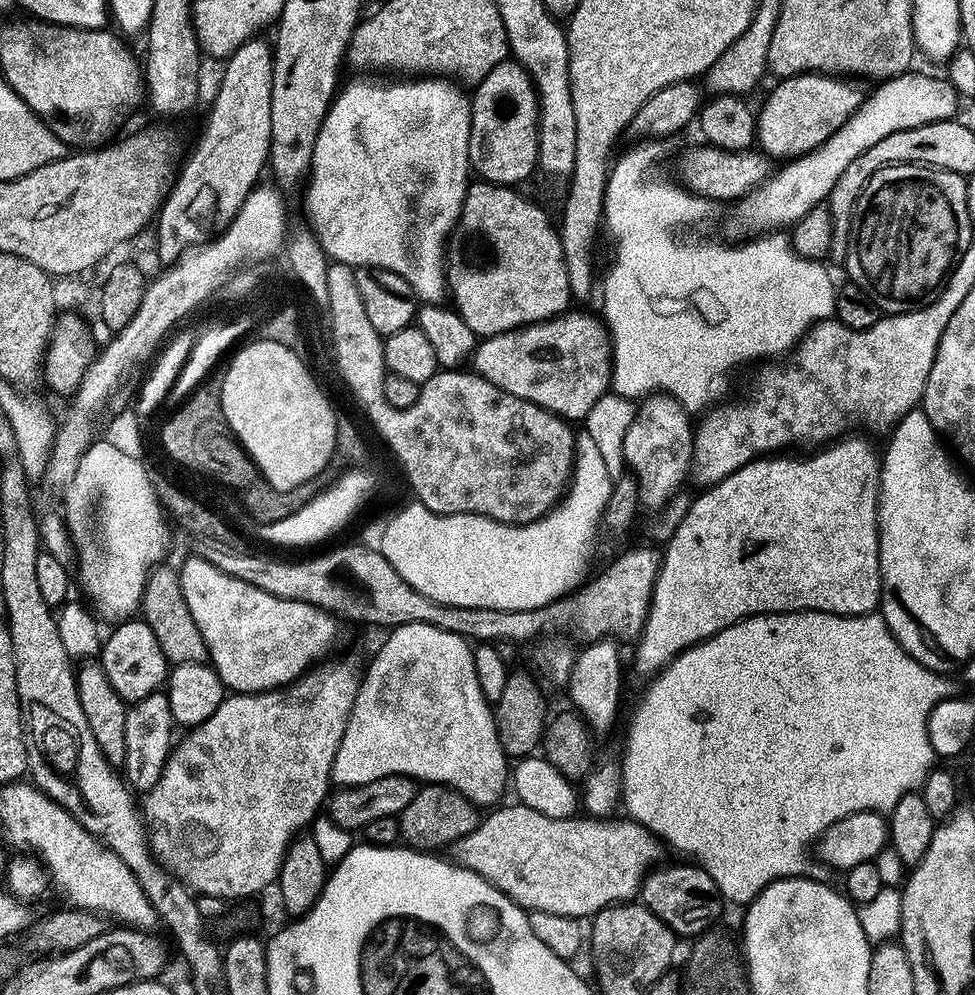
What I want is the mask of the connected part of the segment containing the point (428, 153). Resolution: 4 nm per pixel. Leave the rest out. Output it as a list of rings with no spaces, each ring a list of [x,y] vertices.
[[[396,78],[393,84],[383,84],[380,80],[356,80],[353,84],[348,84],[339,89],[338,95],[331,101],[331,107],[324,116],[321,123],[320,133],[317,135],[317,144],[314,146],[310,175],[307,177],[306,185],[308,189],[304,192],[304,208],[308,211],[308,220],[312,223],[311,231],[314,233],[321,250],[325,253],[329,261],[337,264],[350,264],[353,268],[385,268],[393,271],[394,274],[401,275],[408,283],[408,288],[414,293],[417,301],[425,305],[439,305],[444,296],[444,291],[449,291],[449,278],[446,275],[446,245],[452,235],[452,230],[456,223],[460,221],[460,211],[464,209],[468,196],[468,176],[470,177],[470,165],[468,162],[468,147],[470,146],[470,134],[472,133],[472,102],[469,93],[459,83],[448,78]]]

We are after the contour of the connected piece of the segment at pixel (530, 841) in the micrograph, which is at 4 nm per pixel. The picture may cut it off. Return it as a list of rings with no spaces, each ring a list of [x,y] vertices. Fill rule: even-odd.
[[[519,802],[513,804],[505,803],[503,806],[497,807],[489,816],[485,815],[480,821],[479,827],[473,830],[466,838],[462,838],[454,845],[455,863],[461,868],[468,868],[469,871],[481,876],[486,882],[490,882],[499,892],[504,892],[510,899],[519,904],[521,908],[528,912],[545,912],[546,914],[566,914],[577,918],[591,917],[597,912],[601,912],[603,908],[608,907],[613,902],[632,902],[640,895],[640,889],[644,884],[646,875],[661,863],[660,848],[661,841],[648,828],[643,828],[641,824],[636,823],[631,818],[623,818],[614,824],[604,818],[573,818],[568,820],[559,820],[558,818],[548,818],[545,814],[538,814],[537,810],[532,810],[530,806],[526,806]]]

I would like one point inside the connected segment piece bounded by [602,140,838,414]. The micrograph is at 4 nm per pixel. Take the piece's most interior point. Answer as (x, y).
(678, 326)

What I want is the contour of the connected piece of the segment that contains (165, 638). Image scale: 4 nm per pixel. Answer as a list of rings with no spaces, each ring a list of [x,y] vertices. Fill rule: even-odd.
[[[157,566],[148,575],[139,611],[150,630],[154,630],[154,638],[158,638],[158,646],[162,646],[162,654],[166,654],[169,665],[205,663],[209,659],[208,647],[202,638],[202,630],[198,630],[198,622],[194,622],[194,614],[190,614],[190,606],[186,606],[186,594],[182,594],[179,571],[175,567],[164,567]]]

